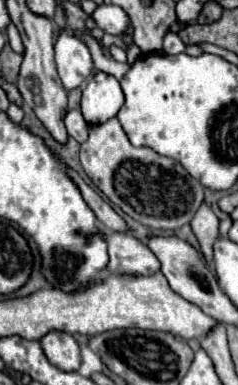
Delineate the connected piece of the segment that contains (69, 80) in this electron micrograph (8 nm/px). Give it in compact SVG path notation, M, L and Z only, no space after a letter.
M63 31L55 43L55 61L67 91L81 87L93 71L93 61L87 45L67 31Z

